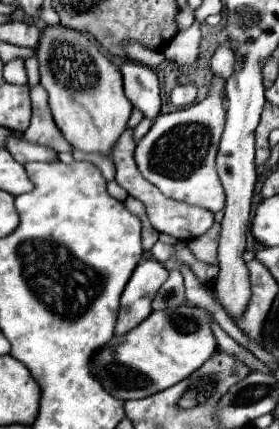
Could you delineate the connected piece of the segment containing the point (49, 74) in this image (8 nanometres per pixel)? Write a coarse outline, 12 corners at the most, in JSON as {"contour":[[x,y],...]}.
{"contour":[[47,25],[41,85],[65,139],[109,155],[131,117],[121,71]]}

